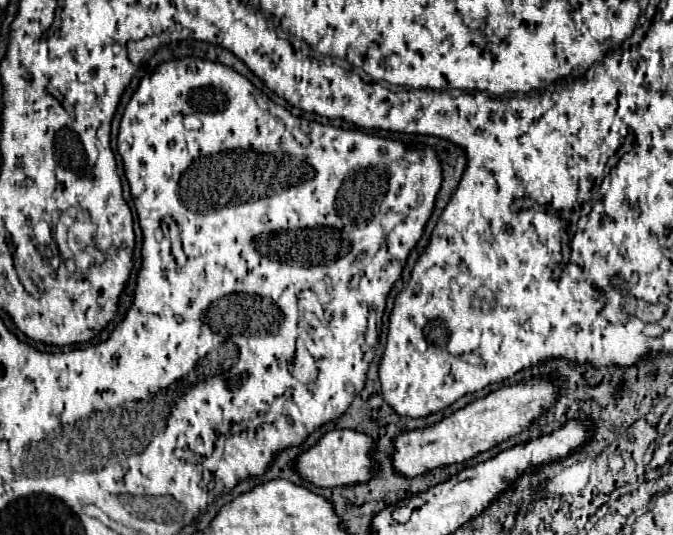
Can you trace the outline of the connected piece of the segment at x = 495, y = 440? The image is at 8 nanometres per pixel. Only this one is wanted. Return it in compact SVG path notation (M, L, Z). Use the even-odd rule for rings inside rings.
M534 378L528 382L520 382L516 386L506 386L496 392L490 392L488 396L466 404L464 408L456 410L454 414L446 416L444 420L432 426L400 432L392 440L394 444L392 466L400 476L416 478L434 468L466 462L476 454L494 448L506 438L520 434L534 418L538 418L554 404L556 394L558 386L548 378Z

